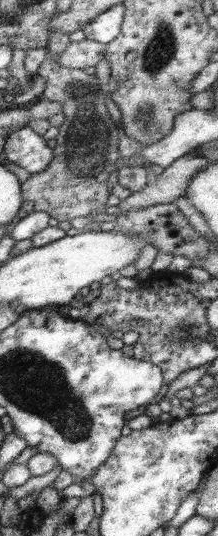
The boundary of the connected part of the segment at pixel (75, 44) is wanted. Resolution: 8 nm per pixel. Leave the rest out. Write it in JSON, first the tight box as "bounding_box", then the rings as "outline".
{"bounding_box":[57,38,107,71],"outline":[[[85,38],[82,41],[71,41],[67,50],[57,53],[57,62],[65,68],[83,71],[105,58],[107,45]]]}

